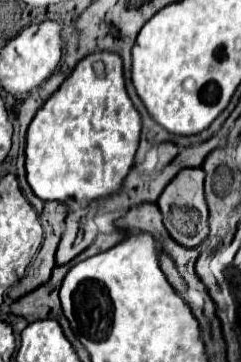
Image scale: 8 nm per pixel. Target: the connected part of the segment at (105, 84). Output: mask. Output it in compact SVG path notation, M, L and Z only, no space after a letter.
M93 53L87 55L83 61L77 63L77 67L73 69L73 73L63 81L63 85L45 101L45 105L37 111L37 115L33 117L29 129L27 129L27 161L25 161L25 169L27 169L27 181L33 189L33 193L41 199L49 199L49 201L67 201L67 199L75 199L75 201L93 201L93 199L101 199L101 197L109 197L113 193L117 193L123 187L125 177L129 175L133 163L135 163L135 153L139 147L139 133L141 133L141 117L137 113L137 109L133 107L127 89L125 89L125 79L123 79L123 63L121 57L117 53Z

